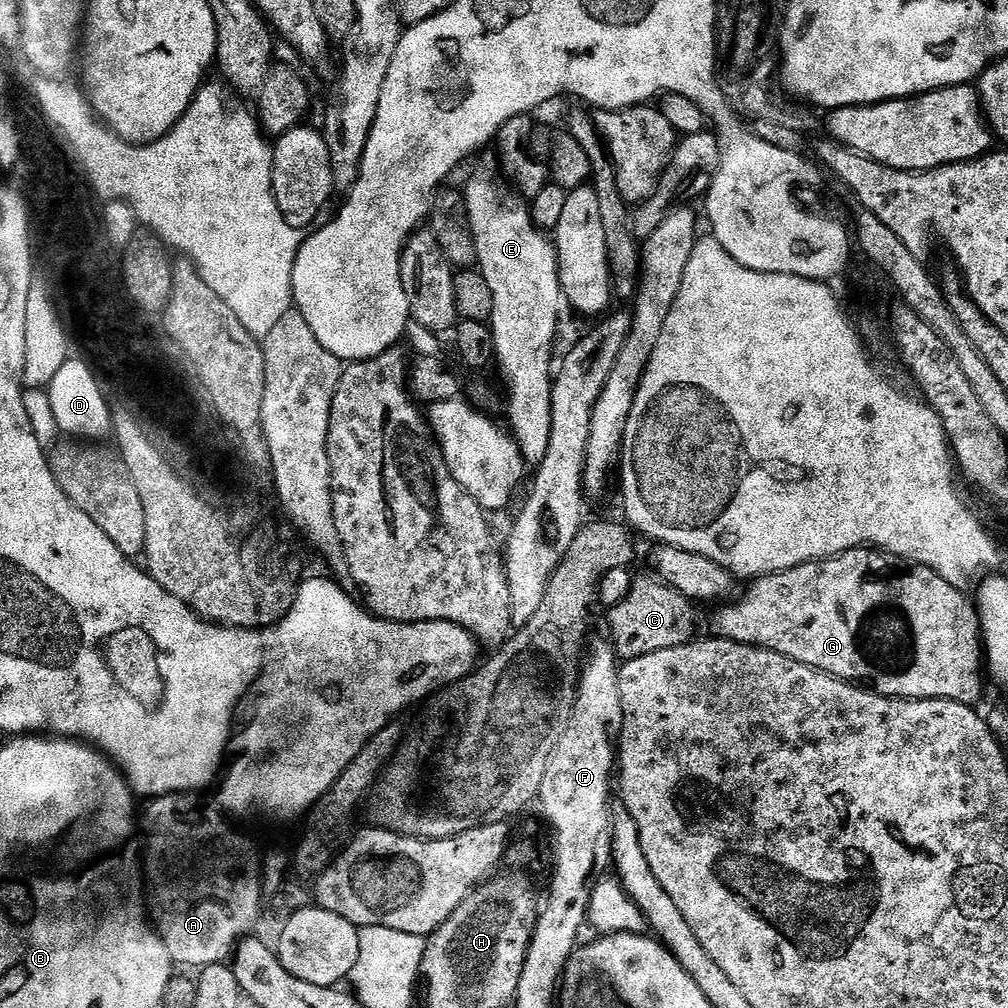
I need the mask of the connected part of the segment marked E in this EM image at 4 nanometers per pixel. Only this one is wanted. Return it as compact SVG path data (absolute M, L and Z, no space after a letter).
M480 172L477 176L472 176L468 180L468 185L462 192L462 208L466 213L466 223L468 230L472 234L472 240L476 243L476 264L478 271L486 278L486 286L490 286L490 294L494 298L494 310L490 327L492 329L492 350L494 353L495 367L500 367L500 376L504 379L504 384L508 387L508 424L510 435L520 448L520 453L524 455L524 462L529 466L538 466L546 458L546 448L550 446L550 430L552 429L552 381L554 379L554 360L552 364L552 347L556 344L556 331L560 328L560 304L562 308L562 293L560 290L560 263L556 261L556 249L553 241L548 240L532 225L532 216L524 208L519 208L516 204L507 204L500 198L500 188L492 181L492 176L488 172Z

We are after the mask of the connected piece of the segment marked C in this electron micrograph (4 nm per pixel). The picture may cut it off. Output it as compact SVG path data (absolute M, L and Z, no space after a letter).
M636 576L627 596L617 603L608 616L608 628L617 657L627 662L646 658L646 654L658 654L667 648L679 648L689 643L696 632L696 612L693 601L675 592L663 580L648 576Z

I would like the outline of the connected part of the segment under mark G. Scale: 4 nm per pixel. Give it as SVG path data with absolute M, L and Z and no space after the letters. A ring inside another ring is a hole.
M868 550L845 552L843 556L834 556L830 560L813 560L811 564L803 564L785 572L777 572L774 576L757 579L753 583L756 585L741 598L737 608L724 608L717 614L716 632L720 635L717 637L753 650L774 652L794 661L795 664L805 664L806 667L824 672L836 680L844 680L847 684L869 689L880 696L889 696L892 700L949 700L958 704L979 705L980 695L984 692L985 673L982 671L982 637L978 627L978 610L973 601L969 597L967 600L961 589L950 586L950 582L946 582L946 578L942 578L937 572L908 570L912 572L906 573L905 576L875 580L872 577L872 556L873 553Z

